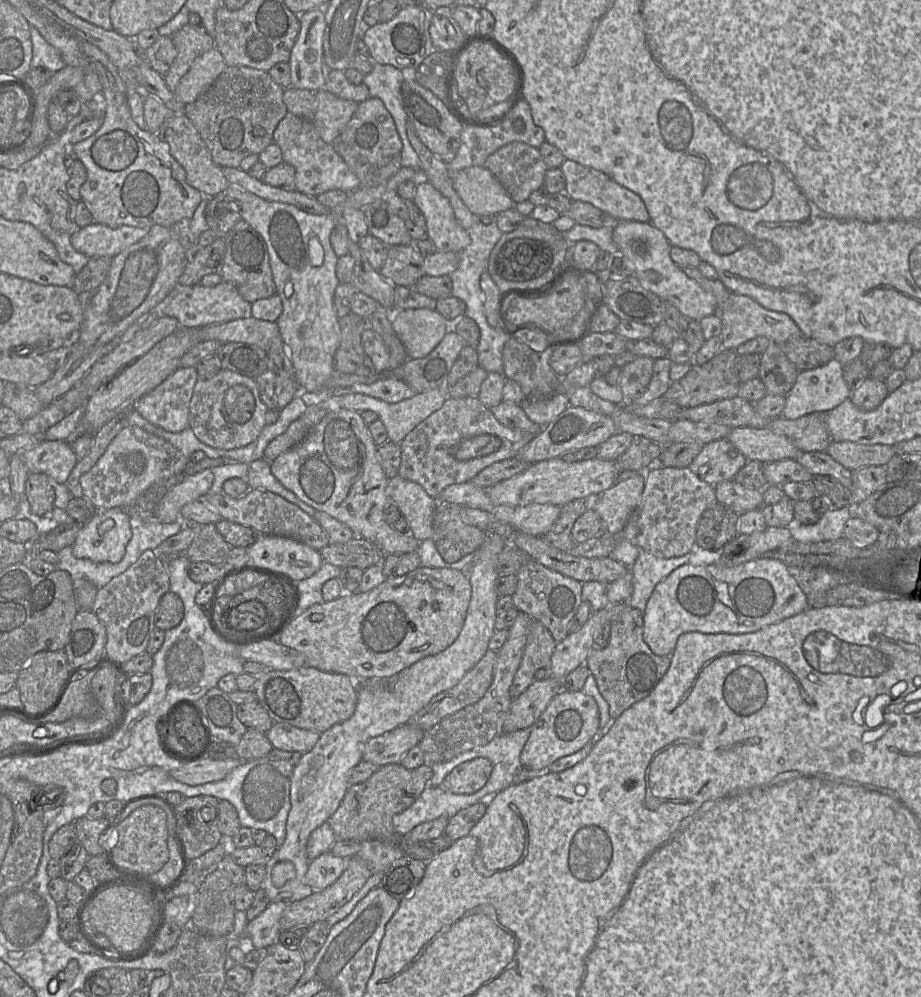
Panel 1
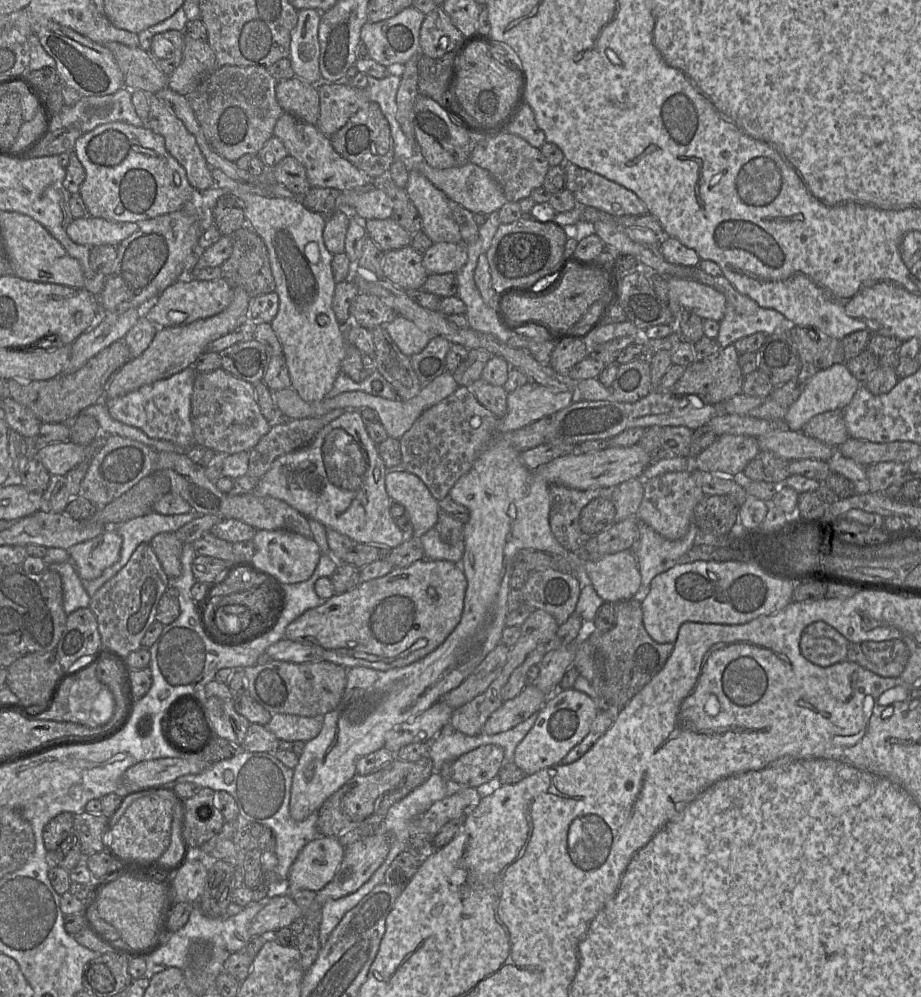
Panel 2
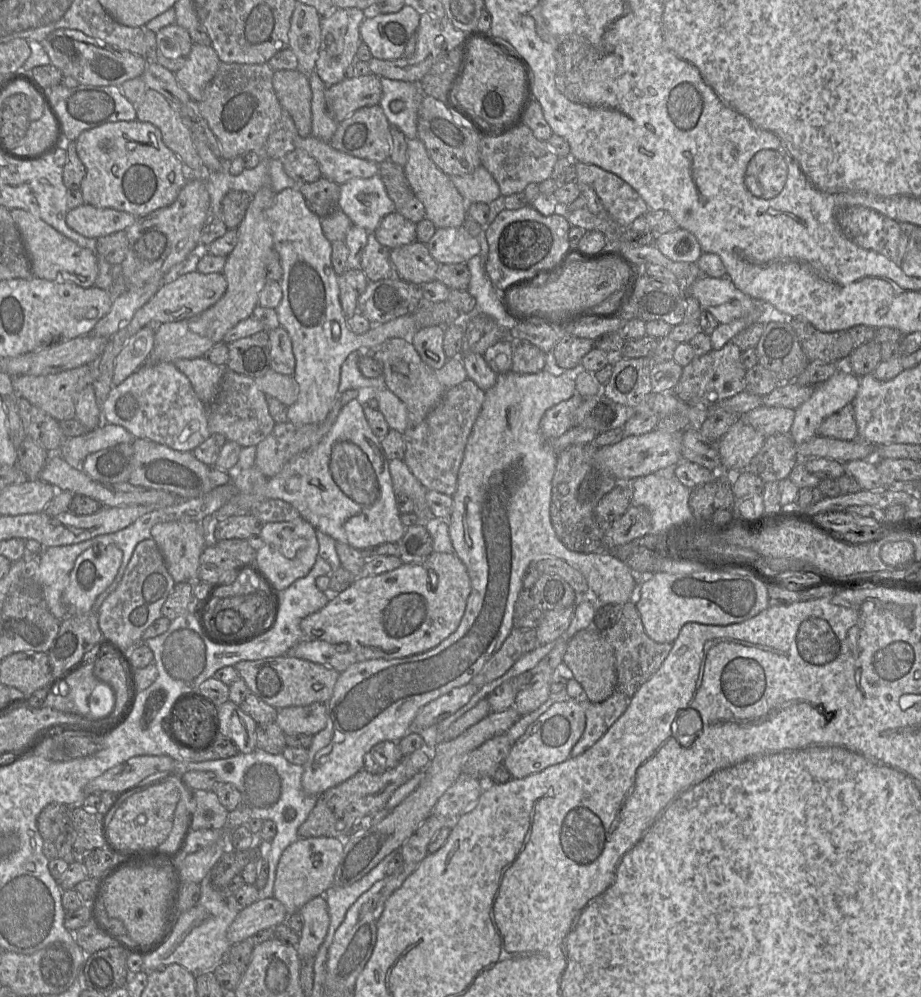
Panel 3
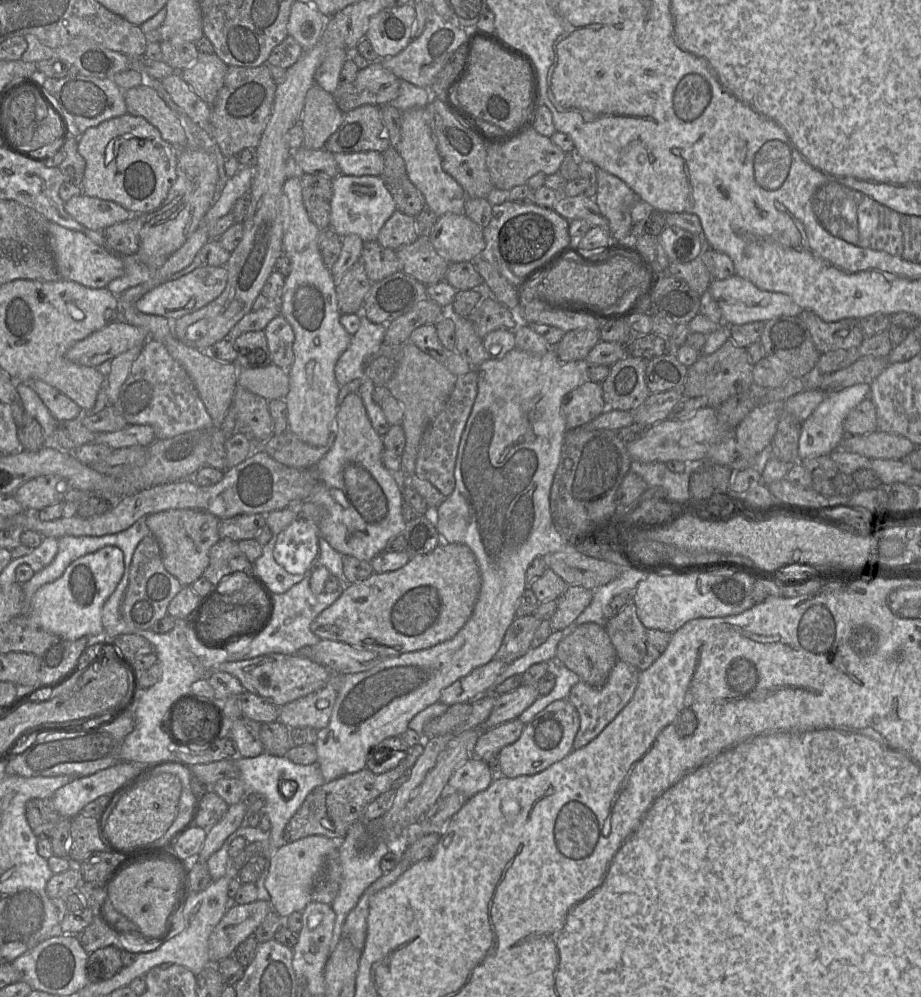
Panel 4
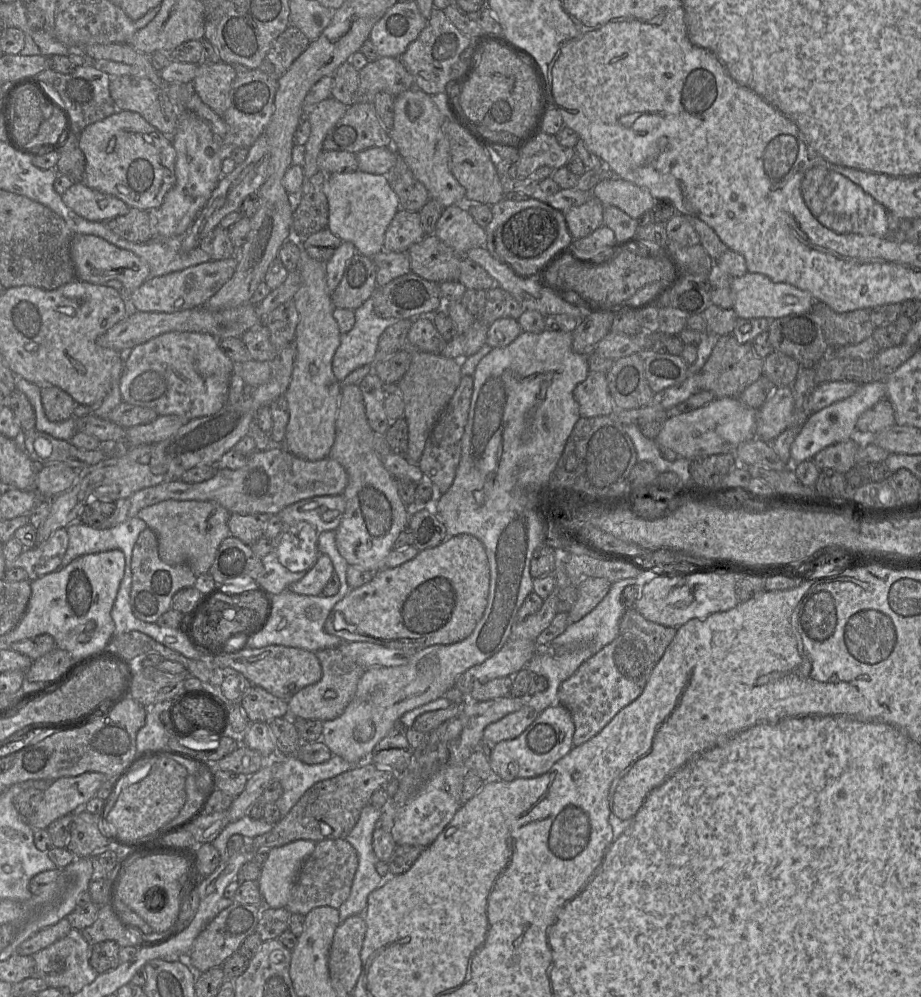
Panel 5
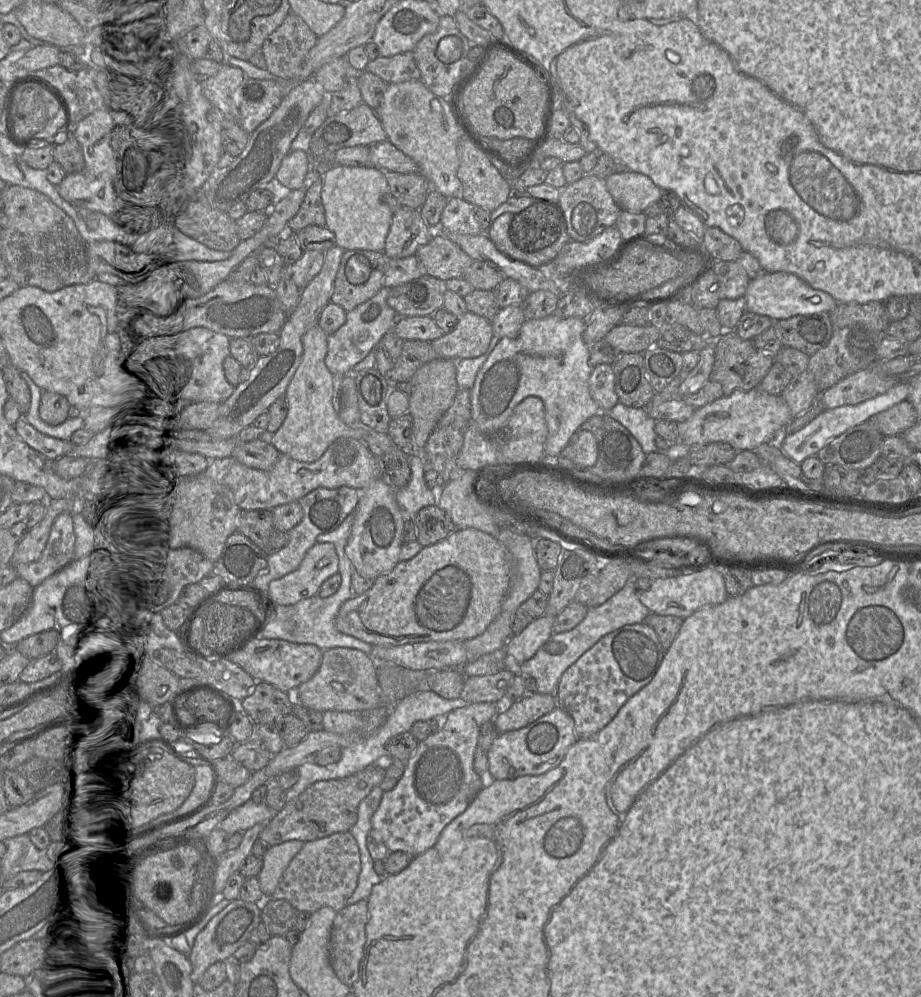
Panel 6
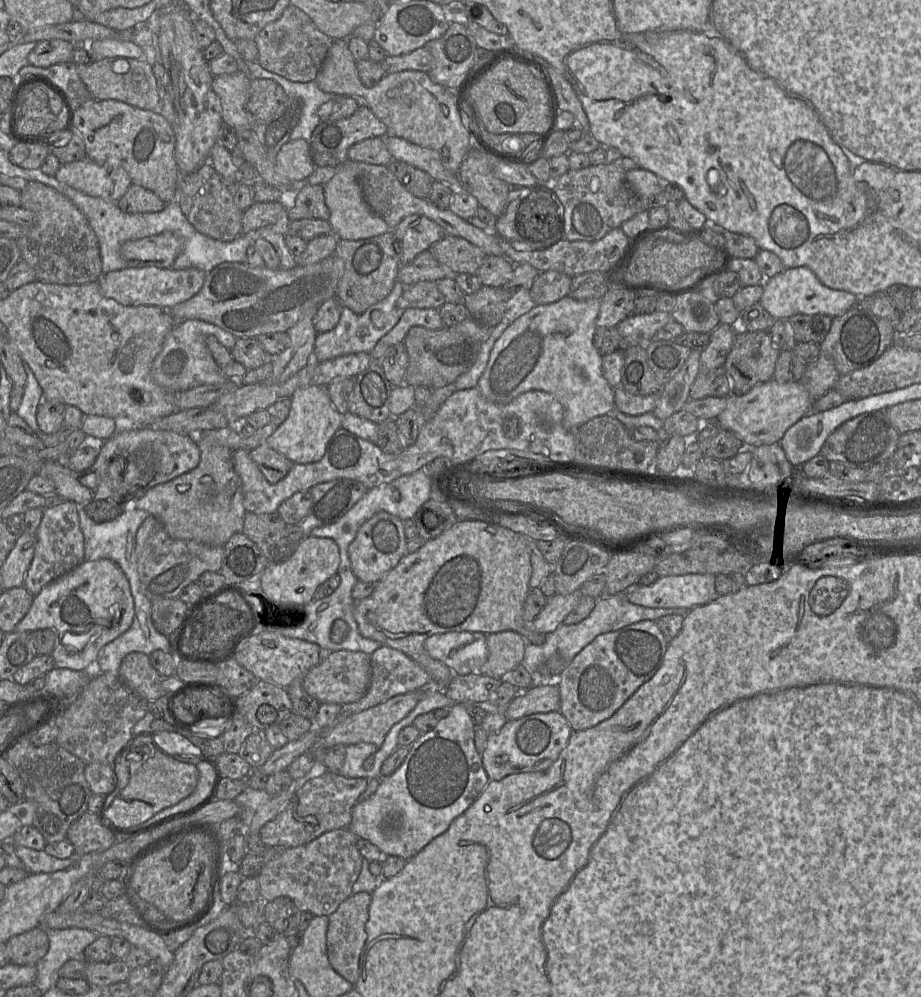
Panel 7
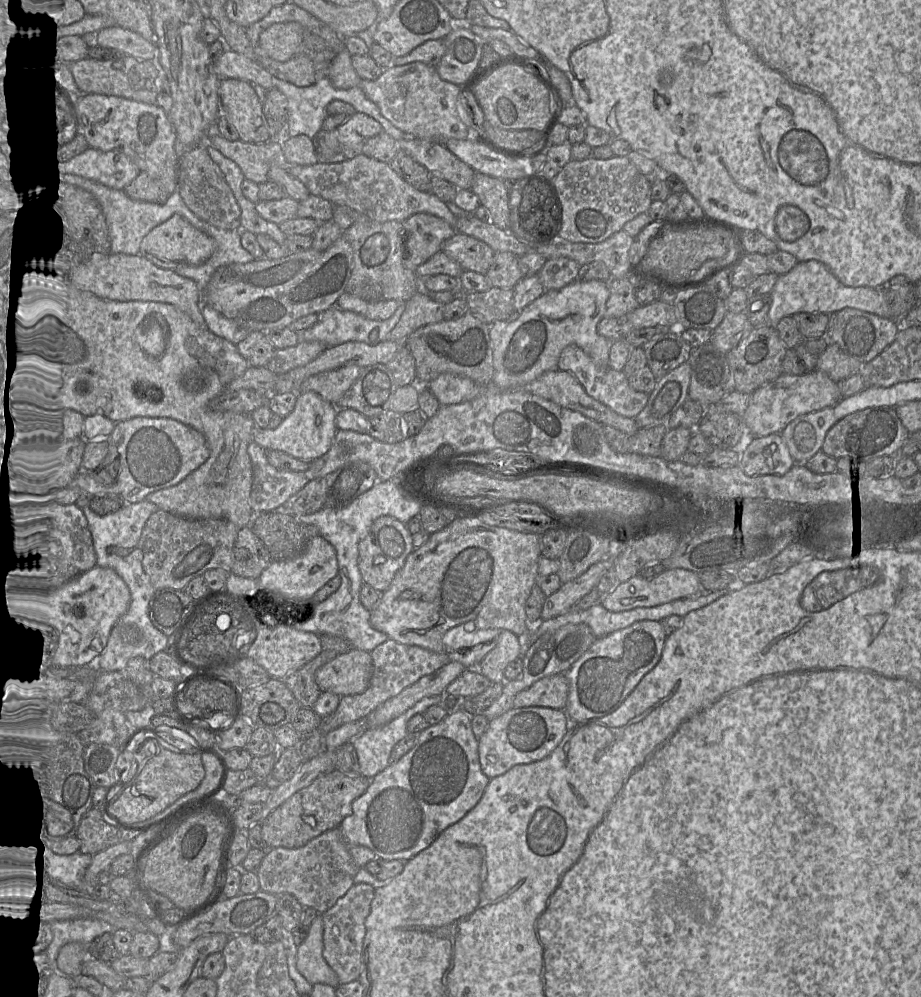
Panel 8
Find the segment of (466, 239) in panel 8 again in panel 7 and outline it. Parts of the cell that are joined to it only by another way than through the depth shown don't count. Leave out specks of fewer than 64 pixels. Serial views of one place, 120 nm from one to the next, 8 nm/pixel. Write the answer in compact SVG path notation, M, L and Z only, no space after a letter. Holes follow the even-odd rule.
M445 235L428 251L441 264L455 274L476 274L486 254L469 241Z

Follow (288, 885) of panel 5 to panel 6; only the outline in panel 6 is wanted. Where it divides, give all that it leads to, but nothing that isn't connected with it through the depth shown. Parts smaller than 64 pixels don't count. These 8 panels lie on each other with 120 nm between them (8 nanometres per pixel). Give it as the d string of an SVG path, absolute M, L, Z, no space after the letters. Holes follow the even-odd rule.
M289 840L269 847L262 859L262 869L257 876L264 899L270 898L274 893L284 871L304 843L300 840Z

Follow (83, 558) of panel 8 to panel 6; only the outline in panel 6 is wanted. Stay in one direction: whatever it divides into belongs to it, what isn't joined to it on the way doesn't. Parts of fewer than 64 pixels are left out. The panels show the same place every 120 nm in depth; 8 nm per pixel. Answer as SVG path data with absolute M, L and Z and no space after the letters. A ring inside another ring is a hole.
M64 512L56 517L41 557L35 562L16 568L19 577L32 587L37 587L76 560L76 545L73 515Z

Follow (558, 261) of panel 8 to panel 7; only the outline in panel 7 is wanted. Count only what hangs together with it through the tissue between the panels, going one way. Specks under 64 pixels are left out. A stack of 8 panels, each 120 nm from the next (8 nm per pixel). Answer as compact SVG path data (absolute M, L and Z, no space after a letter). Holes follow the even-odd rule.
M558 271L539 272L530 289L535 305L546 305L569 295L572 277Z

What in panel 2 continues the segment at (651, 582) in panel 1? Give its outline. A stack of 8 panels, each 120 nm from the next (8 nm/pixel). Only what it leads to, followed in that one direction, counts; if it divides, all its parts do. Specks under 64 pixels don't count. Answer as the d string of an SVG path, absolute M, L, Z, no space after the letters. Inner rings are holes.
M693 518L688 532L678 540L667 540L650 526L639 521L639 539L632 545L631 549L637 559L638 569L641 575L641 586L633 599L636 599L641 603L646 598L653 578L674 567L677 564L678 559L693 547L697 534L698 528L693 523Z

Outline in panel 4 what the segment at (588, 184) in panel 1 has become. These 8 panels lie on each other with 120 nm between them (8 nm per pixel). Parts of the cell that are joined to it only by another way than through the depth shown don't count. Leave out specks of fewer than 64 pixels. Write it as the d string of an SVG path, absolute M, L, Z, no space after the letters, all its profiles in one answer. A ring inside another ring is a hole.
M597 167L595 201L608 219L612 239L630 239L631 210L640 197L620 178Z

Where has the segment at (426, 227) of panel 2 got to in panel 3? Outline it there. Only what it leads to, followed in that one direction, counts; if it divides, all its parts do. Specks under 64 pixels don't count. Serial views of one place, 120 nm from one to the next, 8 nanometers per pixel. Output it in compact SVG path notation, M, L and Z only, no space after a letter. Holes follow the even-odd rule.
M419 138L407 140L407 161L404 174L408 184L425 208L425 218L438 228L461 227L467 215L467 203L456 189L450 176L444 174L429 157Z

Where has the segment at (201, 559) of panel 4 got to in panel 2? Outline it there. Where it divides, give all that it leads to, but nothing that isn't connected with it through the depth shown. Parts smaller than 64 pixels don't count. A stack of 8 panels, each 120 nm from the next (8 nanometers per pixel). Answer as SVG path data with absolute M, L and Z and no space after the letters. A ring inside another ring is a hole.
M172 532L159 533L150 542L165 573L172 580L181 574L181 553L183 544Z

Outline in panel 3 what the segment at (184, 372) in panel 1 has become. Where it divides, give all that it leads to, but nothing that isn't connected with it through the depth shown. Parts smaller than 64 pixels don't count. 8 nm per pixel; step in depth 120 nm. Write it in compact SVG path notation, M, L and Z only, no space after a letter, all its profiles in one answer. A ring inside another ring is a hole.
M145 362L122 383L113 386L102 408L107 424L122 426L136 439L151 440L182 452L192 452L211 435L208 429L207 406L199 399L189 379L171 362Z

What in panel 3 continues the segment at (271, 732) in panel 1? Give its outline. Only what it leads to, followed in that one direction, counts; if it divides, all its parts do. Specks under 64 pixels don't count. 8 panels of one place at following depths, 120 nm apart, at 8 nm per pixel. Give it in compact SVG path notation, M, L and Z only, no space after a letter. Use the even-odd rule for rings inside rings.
M316 702L279 709L275 723L286 735L303 733L314 736L326 727L327 719L327 703Z

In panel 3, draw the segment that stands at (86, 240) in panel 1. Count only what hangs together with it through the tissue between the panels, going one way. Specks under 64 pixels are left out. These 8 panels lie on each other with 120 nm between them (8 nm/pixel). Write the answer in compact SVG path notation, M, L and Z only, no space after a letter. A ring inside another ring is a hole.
M87 203L70 209L66 216L66 223L72 230L94 239L126 230L135 221L136 217L128 212Z

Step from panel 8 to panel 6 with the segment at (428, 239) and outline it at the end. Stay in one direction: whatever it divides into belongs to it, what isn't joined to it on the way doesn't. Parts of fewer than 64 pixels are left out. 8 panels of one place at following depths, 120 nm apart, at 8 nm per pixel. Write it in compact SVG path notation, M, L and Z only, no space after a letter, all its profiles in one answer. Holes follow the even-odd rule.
M400 207L392 217L392 223L386 237L384 253L390 259L401 259L416 254L420 246L427 244L434 234L423 220L420 210Z

